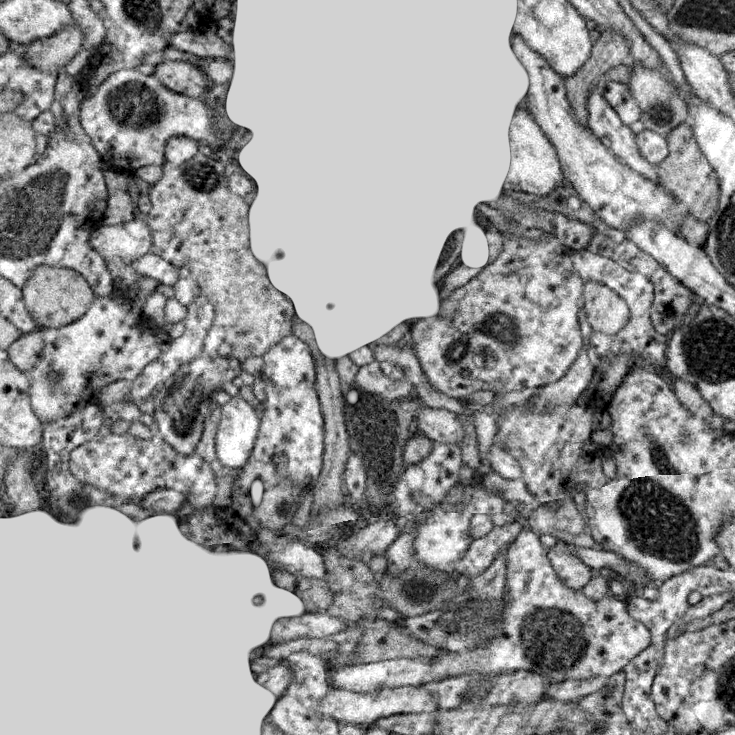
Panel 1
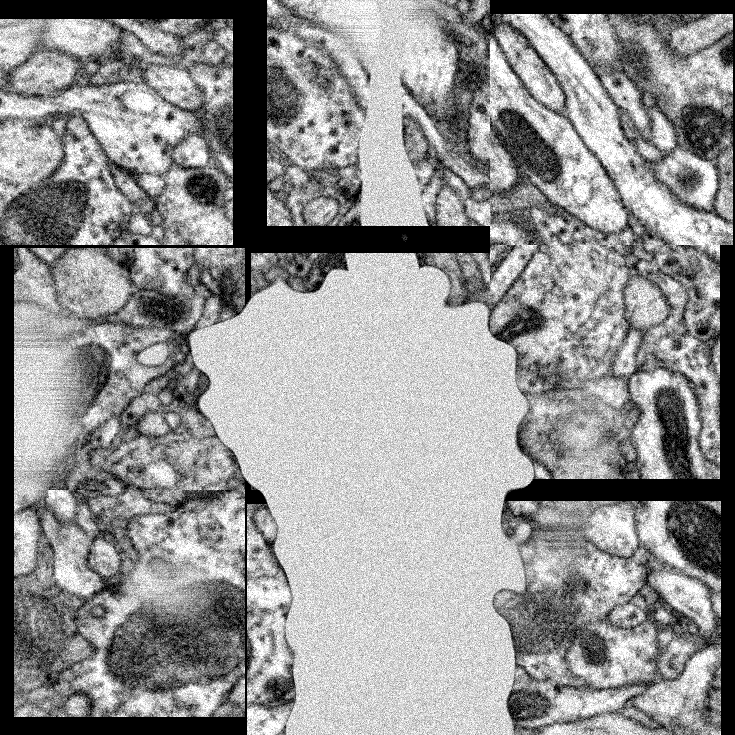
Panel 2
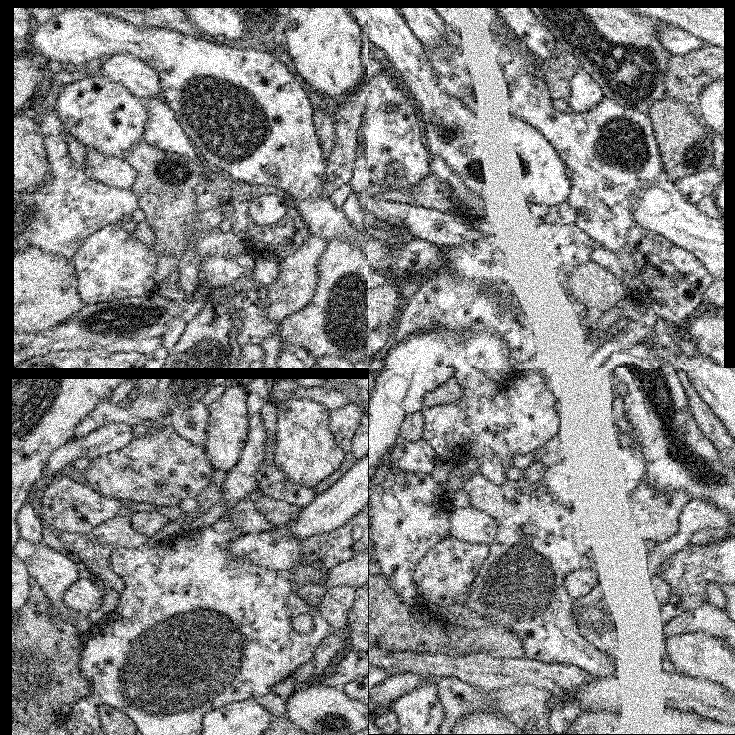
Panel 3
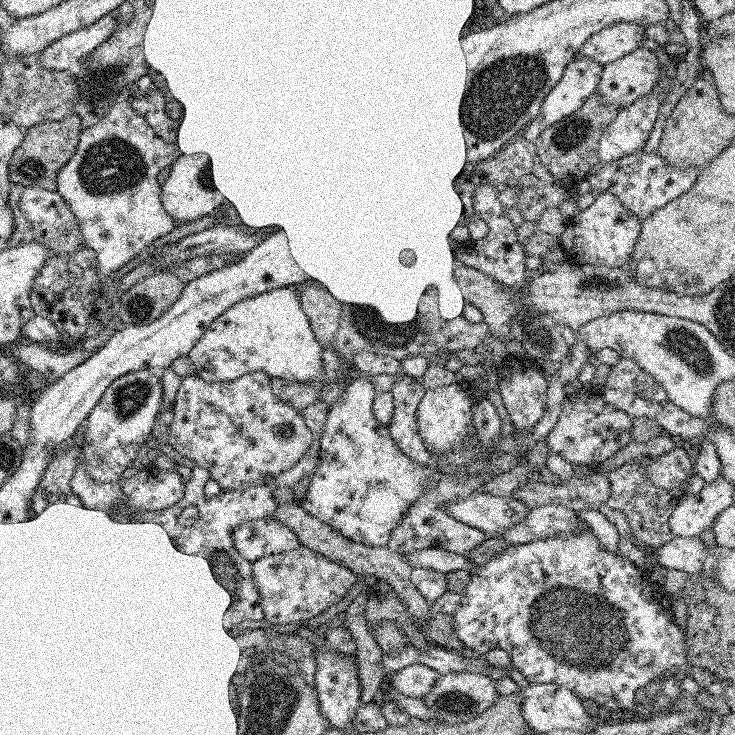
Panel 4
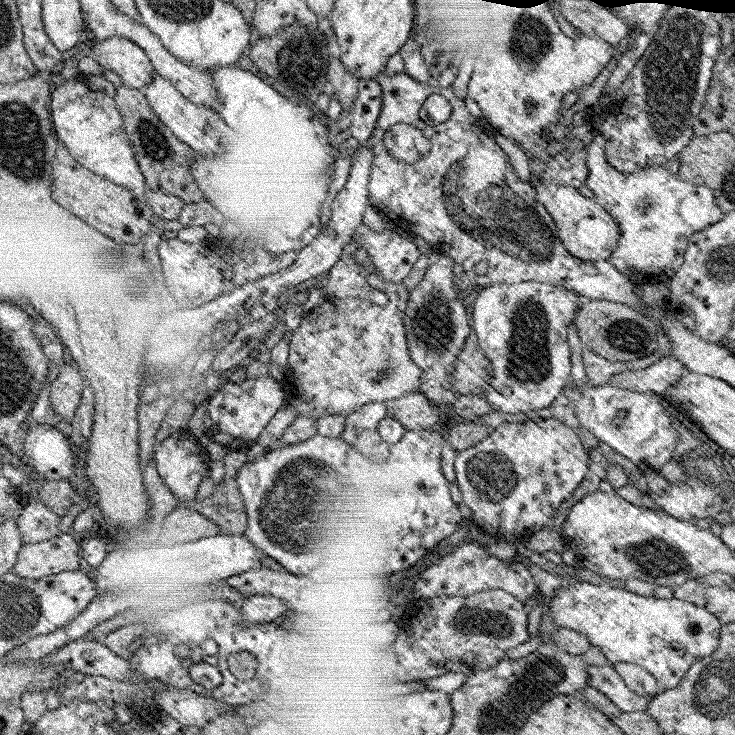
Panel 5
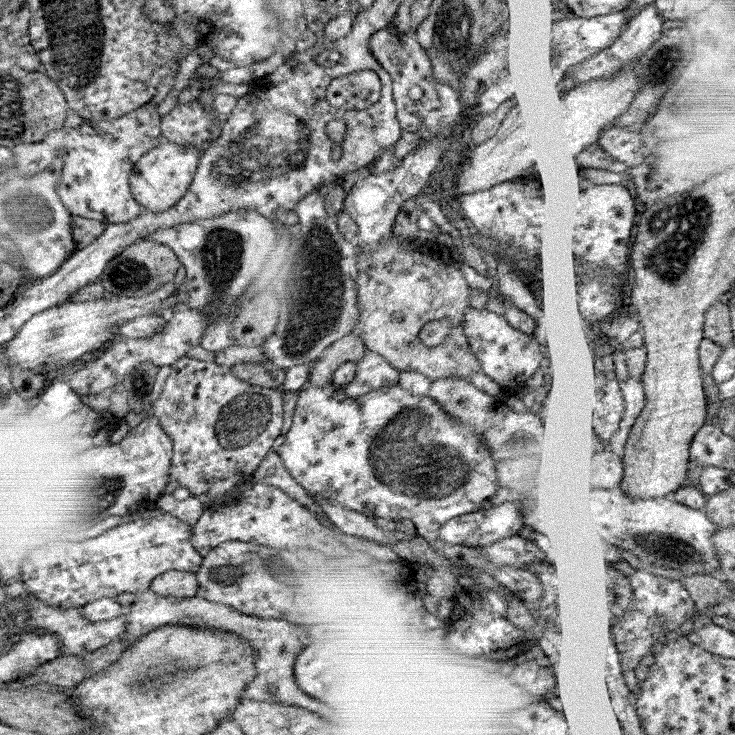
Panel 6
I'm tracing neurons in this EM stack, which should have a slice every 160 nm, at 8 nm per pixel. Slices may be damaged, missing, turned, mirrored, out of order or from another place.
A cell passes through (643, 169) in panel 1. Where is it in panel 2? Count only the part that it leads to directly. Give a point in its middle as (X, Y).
(624, 95)

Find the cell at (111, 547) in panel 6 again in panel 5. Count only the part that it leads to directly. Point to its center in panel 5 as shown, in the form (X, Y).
(666, 636)

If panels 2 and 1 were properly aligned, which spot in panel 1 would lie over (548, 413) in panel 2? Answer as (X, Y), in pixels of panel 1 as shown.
(518, 418)

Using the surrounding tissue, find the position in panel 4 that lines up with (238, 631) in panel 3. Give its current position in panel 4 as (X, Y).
(527, 604)

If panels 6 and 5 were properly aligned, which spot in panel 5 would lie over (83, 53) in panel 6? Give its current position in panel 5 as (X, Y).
(660, 113)

